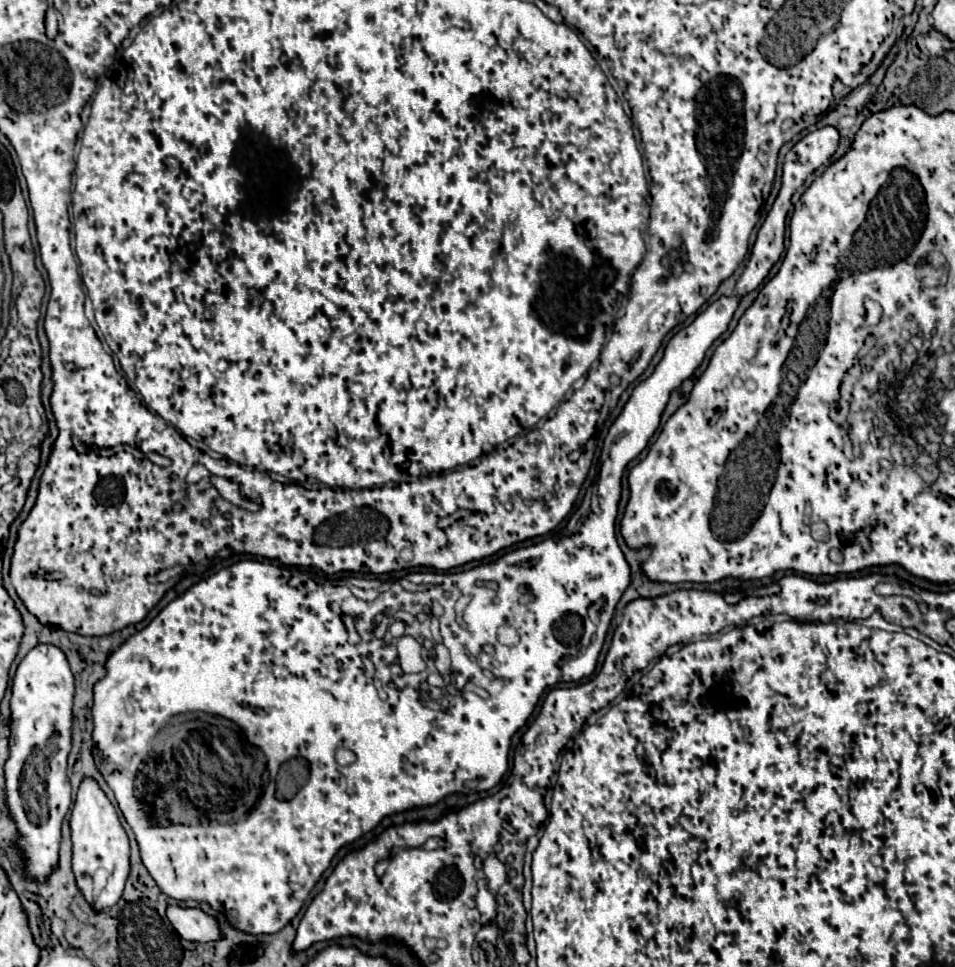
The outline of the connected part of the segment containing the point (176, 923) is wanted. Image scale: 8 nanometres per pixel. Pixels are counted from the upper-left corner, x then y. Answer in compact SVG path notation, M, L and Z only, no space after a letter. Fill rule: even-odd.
M170 904L166 916L176 932L190 942L214 942L222 938L218 918L200 908L182 908L178 904Z

